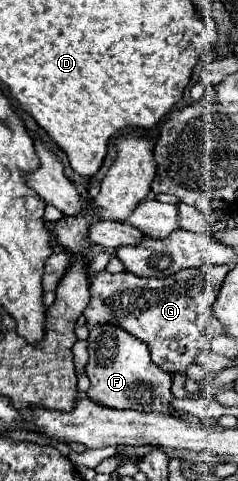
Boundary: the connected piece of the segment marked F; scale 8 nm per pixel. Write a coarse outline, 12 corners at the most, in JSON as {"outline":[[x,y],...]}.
{"outline":[[89,327],[89,399],[173,413],[141,339]]}

